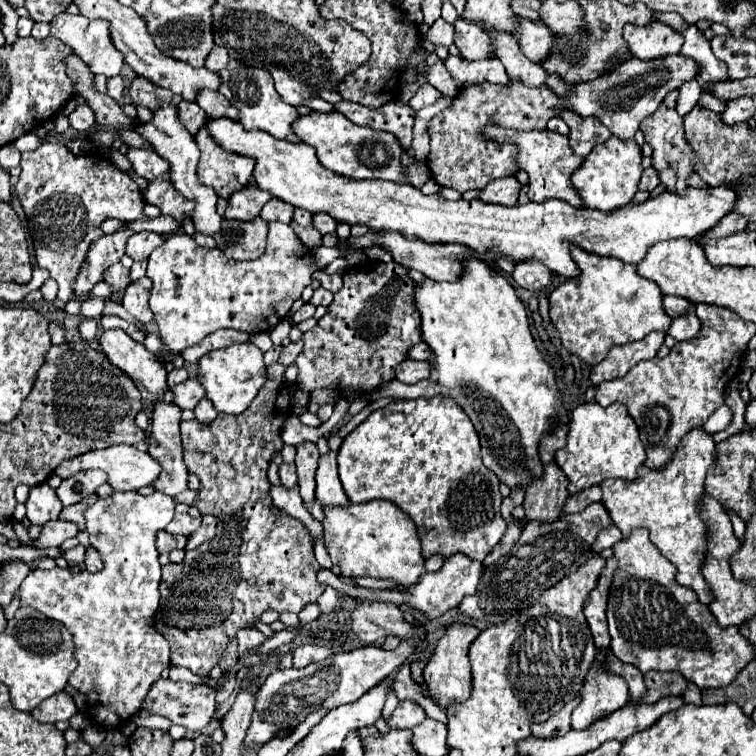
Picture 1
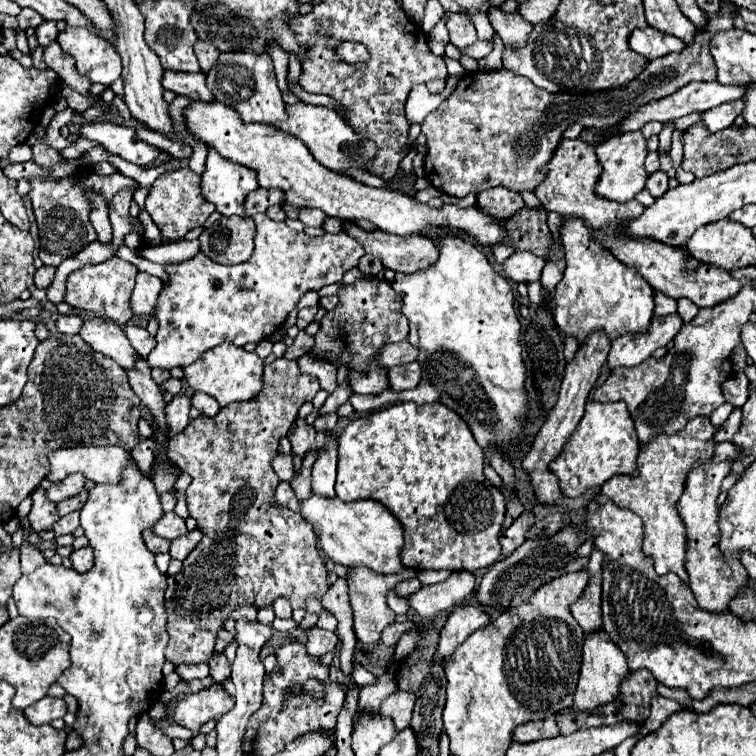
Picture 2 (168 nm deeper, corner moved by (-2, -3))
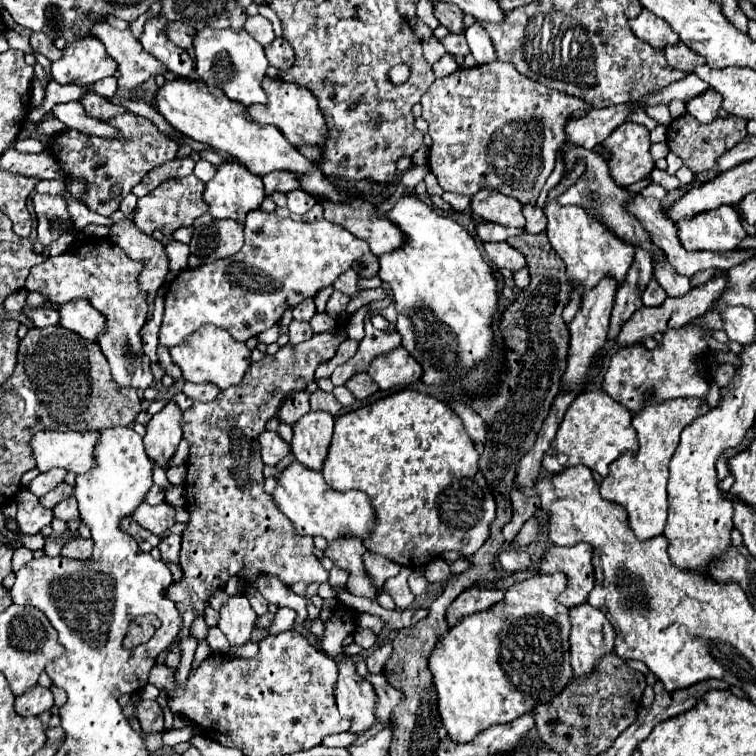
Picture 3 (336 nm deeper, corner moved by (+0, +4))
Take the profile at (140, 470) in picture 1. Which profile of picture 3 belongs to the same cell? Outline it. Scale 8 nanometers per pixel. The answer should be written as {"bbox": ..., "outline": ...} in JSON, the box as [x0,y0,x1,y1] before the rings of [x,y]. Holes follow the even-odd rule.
{"bbox":[31,431,101,475],"outline":[[[99,431],[37,433],[31,441],[37,469],[45,473],[53,467],[63,467],[67,471],[73,471],[75,475],[87,473],[95,465],[93,449],[97,447],[97,437],[101,437]]]}

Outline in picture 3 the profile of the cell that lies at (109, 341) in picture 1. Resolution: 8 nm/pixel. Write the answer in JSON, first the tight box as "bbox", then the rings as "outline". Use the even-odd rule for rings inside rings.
{"bbox":[57,299,105,343],"outline":[[[75,299],[61,307],[57,307],[61,313],[61,325],[87,341],[97,343],[97,337],[105,333],[105,315],[101,315],[97,309],[93,309],[87,301]]]}

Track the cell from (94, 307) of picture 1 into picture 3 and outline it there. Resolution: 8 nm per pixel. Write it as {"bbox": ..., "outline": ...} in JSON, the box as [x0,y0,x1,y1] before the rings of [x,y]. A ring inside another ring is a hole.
{"bbox":[29,307,59,327],"outline":[[[39,307],[29,311],[29,317],[33,321],[35,327],[51,327],[51,325],[59,325],[59,313],[55,307]]]}

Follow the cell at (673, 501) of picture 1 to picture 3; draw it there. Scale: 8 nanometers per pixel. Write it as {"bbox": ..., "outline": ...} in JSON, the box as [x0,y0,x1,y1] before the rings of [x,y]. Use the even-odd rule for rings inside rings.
{"bbox":[601,397,709,539],"outline":[[[685,397],[665,401],[657,407],[647,407],[643,413],[633,415],[633,429],[637,431],[639,451],[633,457],[625,453],[617,461],[613,461],[613,465],[609,465],[609,475],[601,483],[601,495],[627,509],[629,525],[633,527],[637,539],[651,539],[663,535],[663,527],[667,521],[665,481],[669,477],[669,457],[673,457],[677,449],[681,431],[707,411],[709,405],[703,399]]]}

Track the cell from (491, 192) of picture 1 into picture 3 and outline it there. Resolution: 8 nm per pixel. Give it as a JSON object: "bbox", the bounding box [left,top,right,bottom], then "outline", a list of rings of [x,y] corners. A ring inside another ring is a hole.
{"bbox":[471,189,525,227],"outline":[[[481,189],[471,197],[471,211],[477,217],[487,221],[507,225],[507,227],[523,227],[525,217],[521,213],[521,203],[515,197],[505,197],[503,193],[493,193],[491,189]]]}

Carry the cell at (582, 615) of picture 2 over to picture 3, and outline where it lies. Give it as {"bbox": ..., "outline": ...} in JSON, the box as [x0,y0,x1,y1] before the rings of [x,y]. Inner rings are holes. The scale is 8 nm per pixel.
{"bbox":[539,543,593,609],"outline":[[[577,543],[573,547],[551,547],[541,565],[539,573],[555,573],[561,571],[567,575],[569,585],[567,591],[557,597],[561,605],[573,609],[587,601],[587,595],[593,589],[593,563],[591,563],[593,547],[589,543]]]}

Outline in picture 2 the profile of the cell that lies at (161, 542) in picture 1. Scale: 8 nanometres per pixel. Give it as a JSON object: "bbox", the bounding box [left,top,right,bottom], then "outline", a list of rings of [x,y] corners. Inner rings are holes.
{"bbox":[143,530,169,554],"outline":[[[145,530],[143,532],[143,542],[145,542],[145,546],[149,548],[149,552],[153,552],[153,554],[159,554],[159,552],[169,552],[169,540],[163,540],[163,538],[159,538],[159,536],[155,536],[151,530]]]}

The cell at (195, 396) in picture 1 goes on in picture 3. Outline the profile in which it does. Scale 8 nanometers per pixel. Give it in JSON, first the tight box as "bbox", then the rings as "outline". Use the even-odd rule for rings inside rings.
{"bbox":[143,399,183,467],"outline":[[[171,399],[167,405],[153,415],[153,419],[147,423],[147,433],[143,437],[145,451],[149,459],[153,459],[157,465],[167,467],[169,459],[173,457],[179,441],[183,439],[183,429],[181,429],[181,417],[183,411],[179,405]]]}

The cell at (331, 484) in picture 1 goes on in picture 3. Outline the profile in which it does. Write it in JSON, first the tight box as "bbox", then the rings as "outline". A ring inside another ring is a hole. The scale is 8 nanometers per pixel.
{"bbox":[291,411,333,471],"outline":[[[309,411],[293,425],[291,451],[307,469],[321,471],[333,435],[333,417],[323,411]]]}

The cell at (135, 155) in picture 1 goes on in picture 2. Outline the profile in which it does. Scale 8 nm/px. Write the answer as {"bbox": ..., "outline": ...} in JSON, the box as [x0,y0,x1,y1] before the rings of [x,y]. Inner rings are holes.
{"bbox":[79,122,159,166],"outline":[[[91,122],[79,128],[79,136],[87,138],[111,154],[121,156],[127,162],[137,166],[147,166],[159,154],[159,148],[153,148],[141,140],[137,140],[135,130],[123,124],[113,122]]]}

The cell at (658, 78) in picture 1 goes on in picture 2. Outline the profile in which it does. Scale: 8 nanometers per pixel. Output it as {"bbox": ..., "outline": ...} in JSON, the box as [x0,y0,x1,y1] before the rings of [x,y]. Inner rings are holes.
{"bbox":[421,2,737,198],"outline":[[[723,2],[721,12],[709,18],[709,32],[695,36],[693,44],[677,54],[651,60],[639,80],[633,80],[627,88],[615,88],[615,92],[579,96],[551,94],[505,68],[465,74],[457,82],[453,94],[421,124],[423,134],[427,136],[427,158],[423,168],[429,182],[437,190],[455,198],[479,194],[495,186],[513,192],[533,192],[545,180],[547,162],[557,150],[569,124],[581,122],[585,128],[615,126],[615,122],[635,112],[635,108],[649,100],[669,96],[693,80],[717,80],[707,40],[711,40],[711,32],[733,28],[733,12],[737,12],[737,8]]]}

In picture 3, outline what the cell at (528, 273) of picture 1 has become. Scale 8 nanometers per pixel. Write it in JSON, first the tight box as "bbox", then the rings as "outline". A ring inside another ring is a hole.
{"bbox":[485,241,527,269],"outline":[[[505,241],[503,243],[485,243],[485,253],[487,257],[493,261],[493,265],[497,269],[525,269],[527,261],[525,255],[521,255],[521,251],[509,247]]]}

